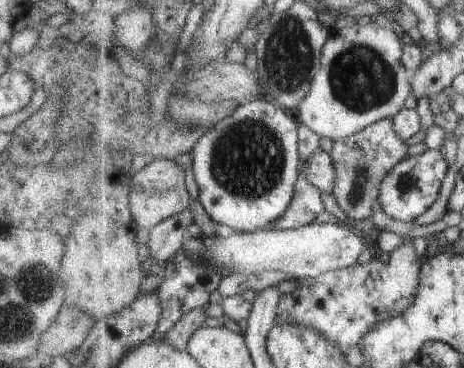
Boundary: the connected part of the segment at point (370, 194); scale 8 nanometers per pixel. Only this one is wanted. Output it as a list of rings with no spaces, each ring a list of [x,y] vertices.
[[[392,118],[381,119],[356,135],[334,141],[331,149],[336,169],[336,187],[333,195],[337,203],[348,205],[351,221],[354,217],[371,219],[374,209],[380,206],[378,197],[380,197],[382,181],[385,181],[386,175],[389,175],[402,159],[409,157],[408,151],[410,145],[396,133]]]

